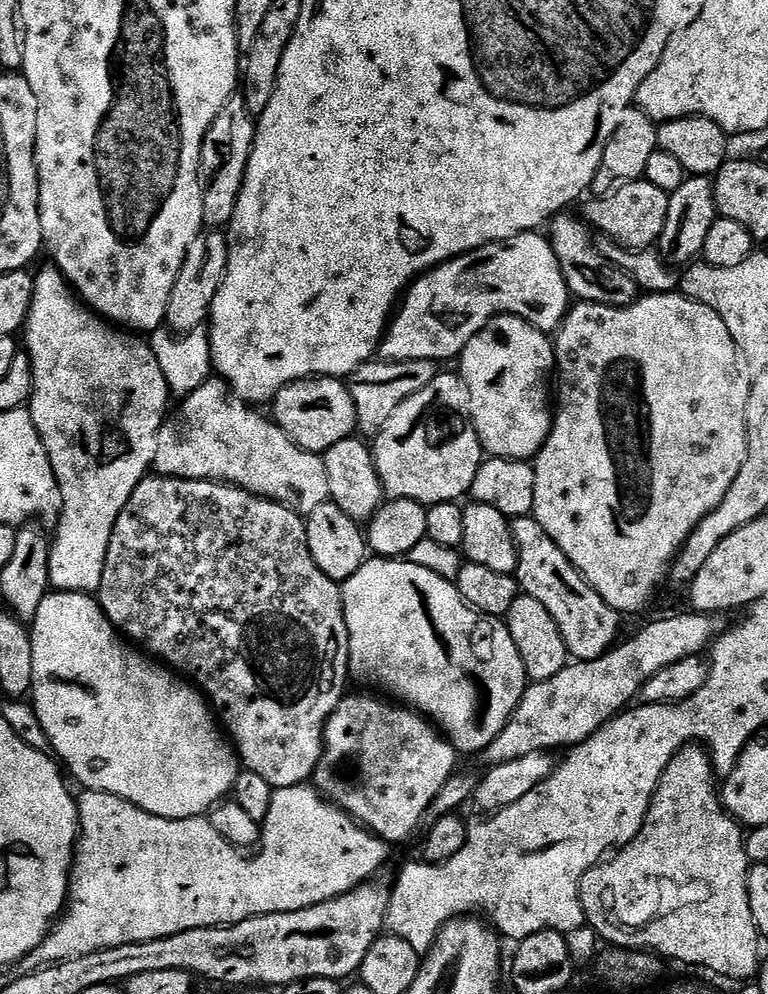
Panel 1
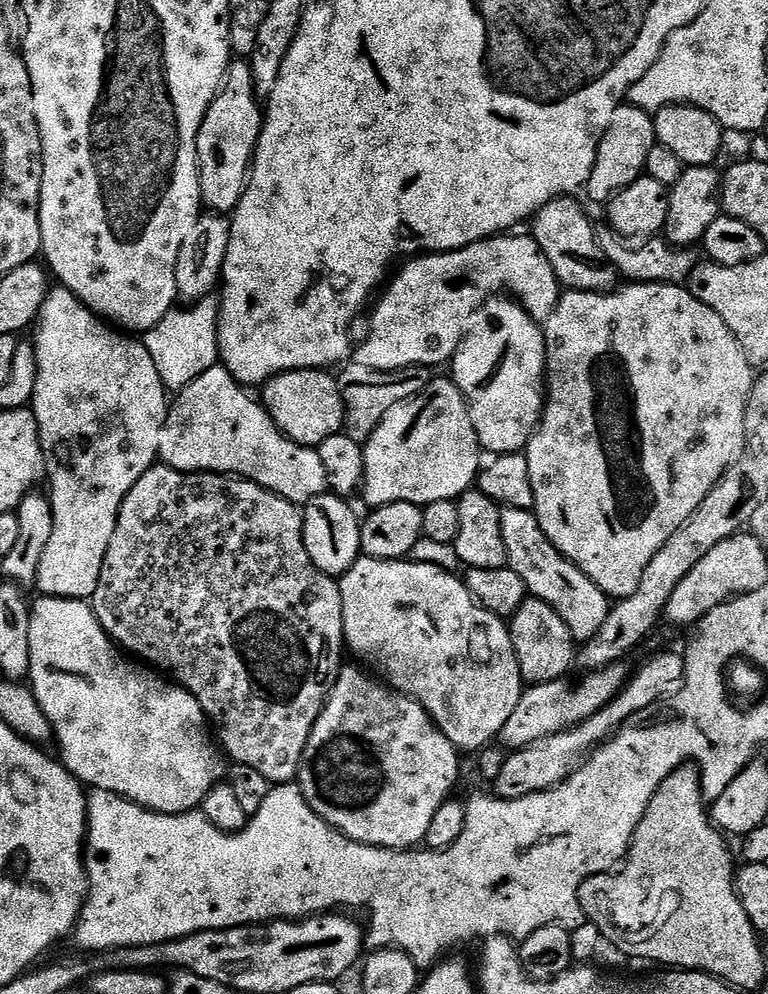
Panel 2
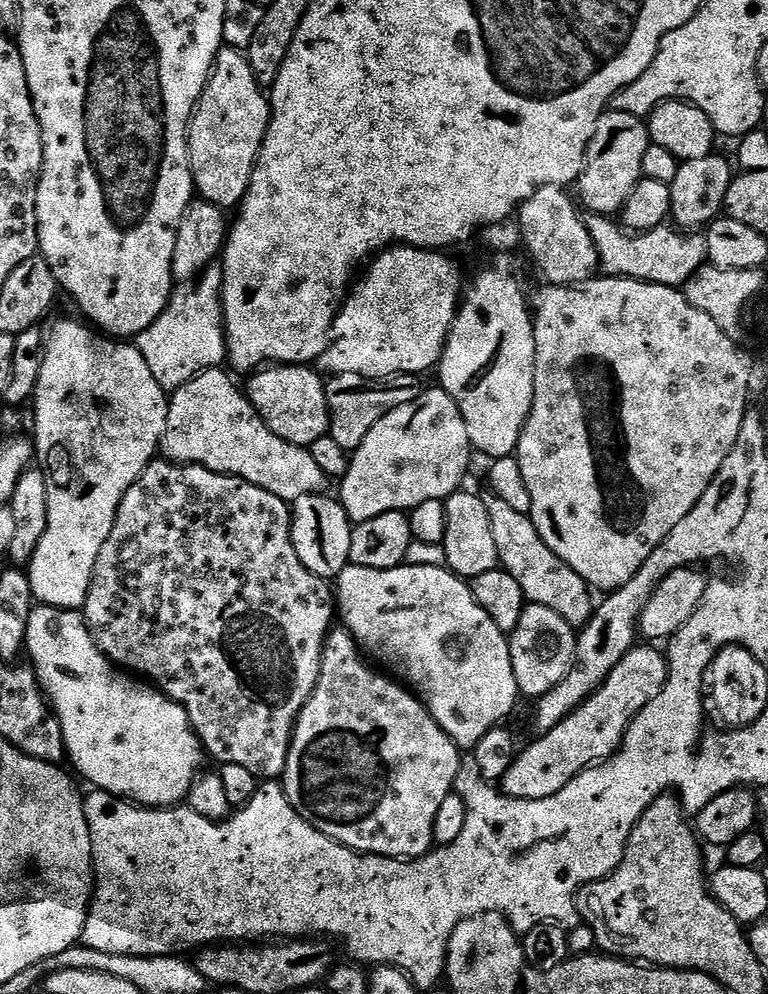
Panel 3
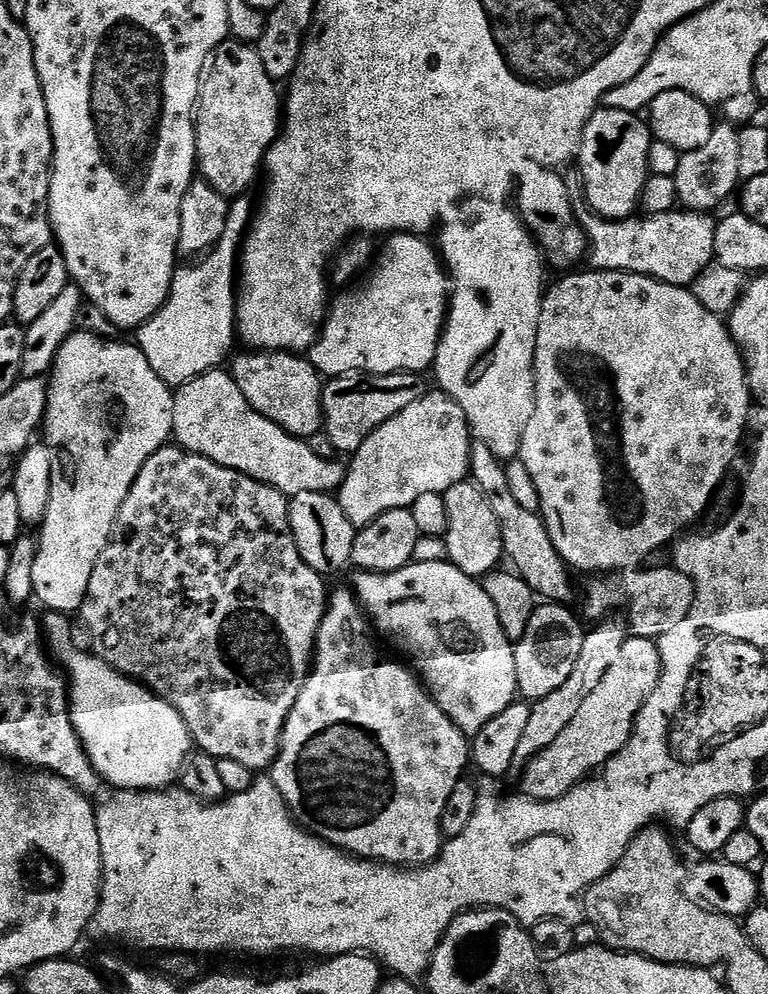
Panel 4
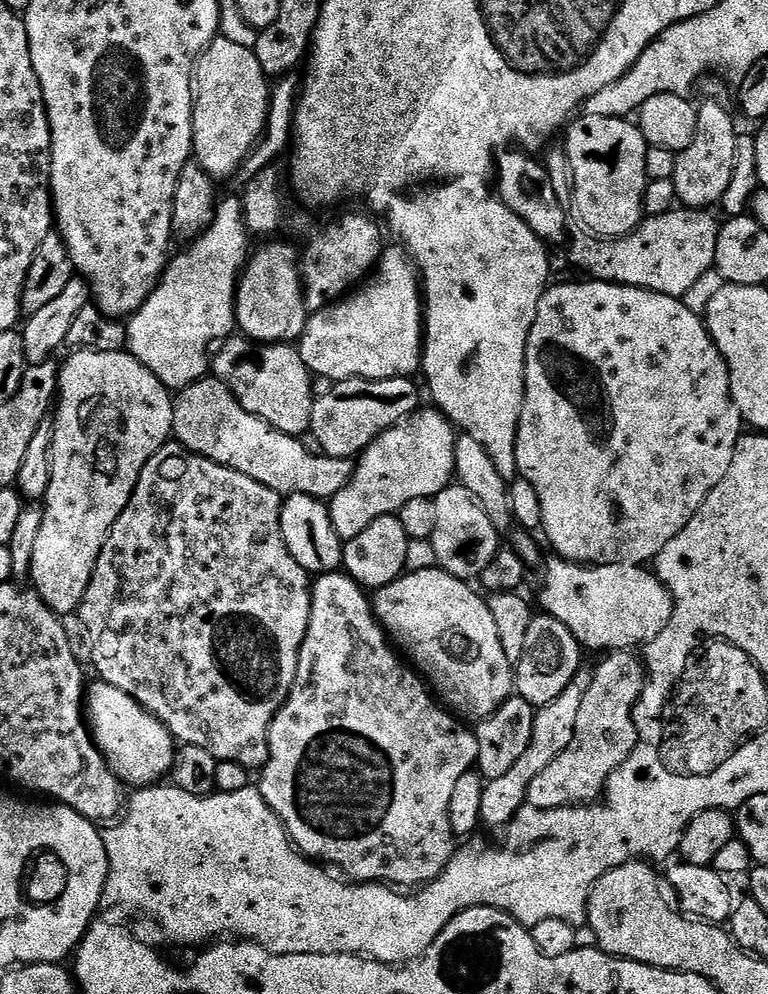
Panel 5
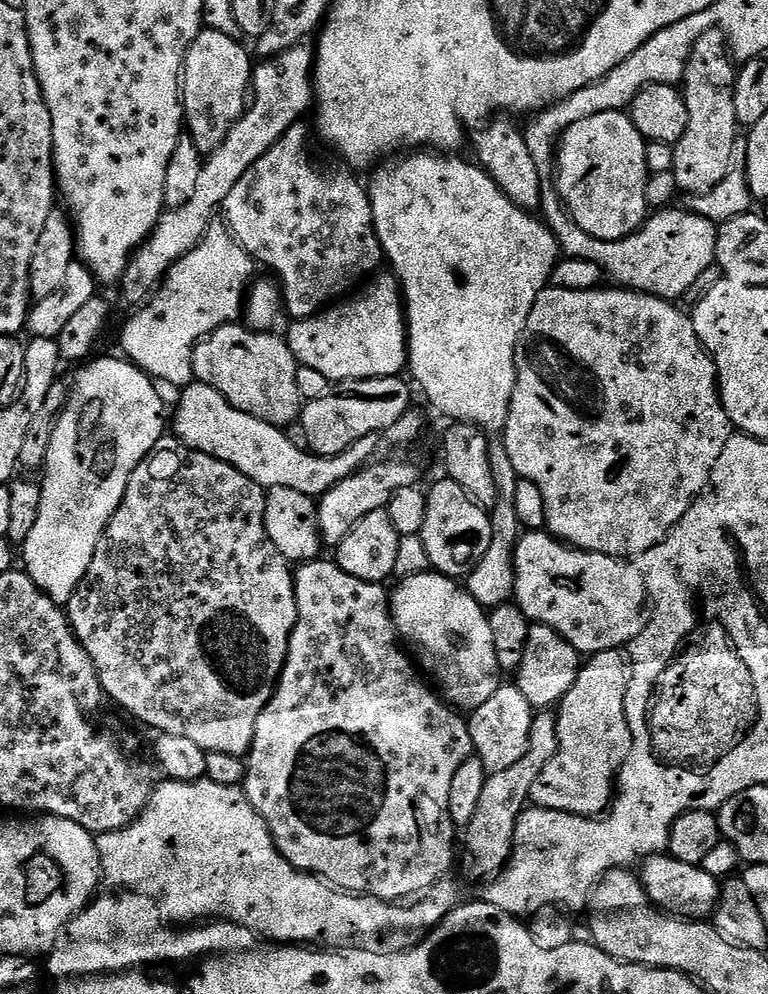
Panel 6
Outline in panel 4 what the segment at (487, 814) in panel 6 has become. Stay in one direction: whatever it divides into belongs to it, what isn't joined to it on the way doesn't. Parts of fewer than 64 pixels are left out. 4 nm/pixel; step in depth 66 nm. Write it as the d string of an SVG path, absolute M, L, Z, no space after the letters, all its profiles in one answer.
M607 620L600 622L605 622L605 624L598 625L593 632L591 629L585 635L582 650L578 653L578 662L574 662L574 670L570 673L570 678L566 678L566 682L562 682L562 686L558 686L558 690L554 690L554 694L537 700L531 705L526 730L523 731L522 738L519 739L518 750L514 755L511 769L513 773L523 773L524 767L535 756L549 748L558 738L558 734L562 734L562 730L566 730L566 726L570 726L570 722L574 719L574 714L578 714L582 702L586 702L586 698L590 698L590 694L600 685L603 676L606 675L606 670L610 670L614 658L618 658L618 653L622 650L626 639L626 628L625 625L623 628L616 620Z

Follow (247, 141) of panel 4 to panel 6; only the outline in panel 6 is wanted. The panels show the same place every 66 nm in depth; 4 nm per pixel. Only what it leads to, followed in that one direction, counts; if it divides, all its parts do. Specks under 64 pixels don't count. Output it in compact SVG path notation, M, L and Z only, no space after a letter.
M209 27L207 30L200 31L184 59L182 73L184 118L190 139L195 142L201 154L219 152L228 143L228 137L232 135L236 125L244 119L245 111L250 103L254 60L248 57L247 50L240 44L242 43L239 39L228 37L218 29Z

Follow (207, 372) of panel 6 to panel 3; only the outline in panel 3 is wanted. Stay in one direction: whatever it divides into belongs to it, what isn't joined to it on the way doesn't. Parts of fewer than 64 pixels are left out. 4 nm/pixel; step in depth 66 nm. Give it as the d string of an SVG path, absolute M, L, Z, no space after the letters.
M277 364L253 371L246 384L248 401L256 407L270 430L288 444L310 446L329 435L332 418L328 409L326 380L315 367L302 364Z

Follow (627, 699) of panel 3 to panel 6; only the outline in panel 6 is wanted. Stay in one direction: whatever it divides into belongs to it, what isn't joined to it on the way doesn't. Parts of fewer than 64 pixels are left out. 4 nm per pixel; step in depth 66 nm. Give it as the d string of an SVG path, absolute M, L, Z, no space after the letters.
M623 651L597 652L583 661L578 678L560 708L556 756L550 758L550 766L534 782L531 803L535 807L593 818L609 811L620 768L632 752L626 714L629 679L630 664Z

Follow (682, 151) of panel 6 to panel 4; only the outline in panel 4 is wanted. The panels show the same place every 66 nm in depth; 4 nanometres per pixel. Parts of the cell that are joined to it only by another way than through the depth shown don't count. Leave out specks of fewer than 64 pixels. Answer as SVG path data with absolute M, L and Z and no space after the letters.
M717 123L710 138L698 150L683 153L676 171L676 199L687 211L711 213L728 195L737 191L741 183L738 162L740 161L740 133L731 123Z

